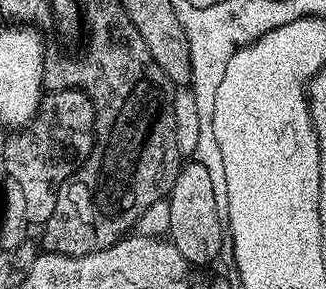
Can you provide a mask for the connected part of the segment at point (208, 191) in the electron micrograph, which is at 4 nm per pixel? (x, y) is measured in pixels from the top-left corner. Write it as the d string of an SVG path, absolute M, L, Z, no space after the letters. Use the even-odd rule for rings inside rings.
M195 159L181 164L178 179L174 179L174 187L166 198L168 205L168 233L171 243L178 247L178 251L188 260L189 266L208 265L220 252L226 249L226 225L218 215L218 203L214 200L214 182L210 180L210 171L202 167L202 163Z

